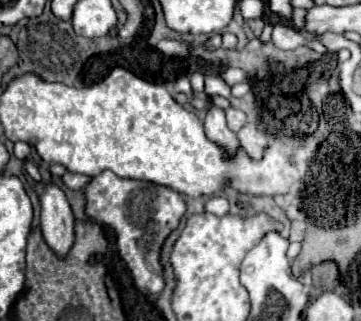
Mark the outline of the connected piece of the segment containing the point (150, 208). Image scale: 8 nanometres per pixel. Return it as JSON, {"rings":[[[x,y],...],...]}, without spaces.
{"rings":[[[104,171],[90,179],[82,191],[86,197],[84,213],[116,235],[118,255],[128,265],[136,287],[146,293],[150,301],[156,301],[166,285],[164,267],[160,263],[162,245],[180,225],[180,219],[186,213],[184,197],[170,187],[162,187],[150,181],[122,179],[112,171]]]}

